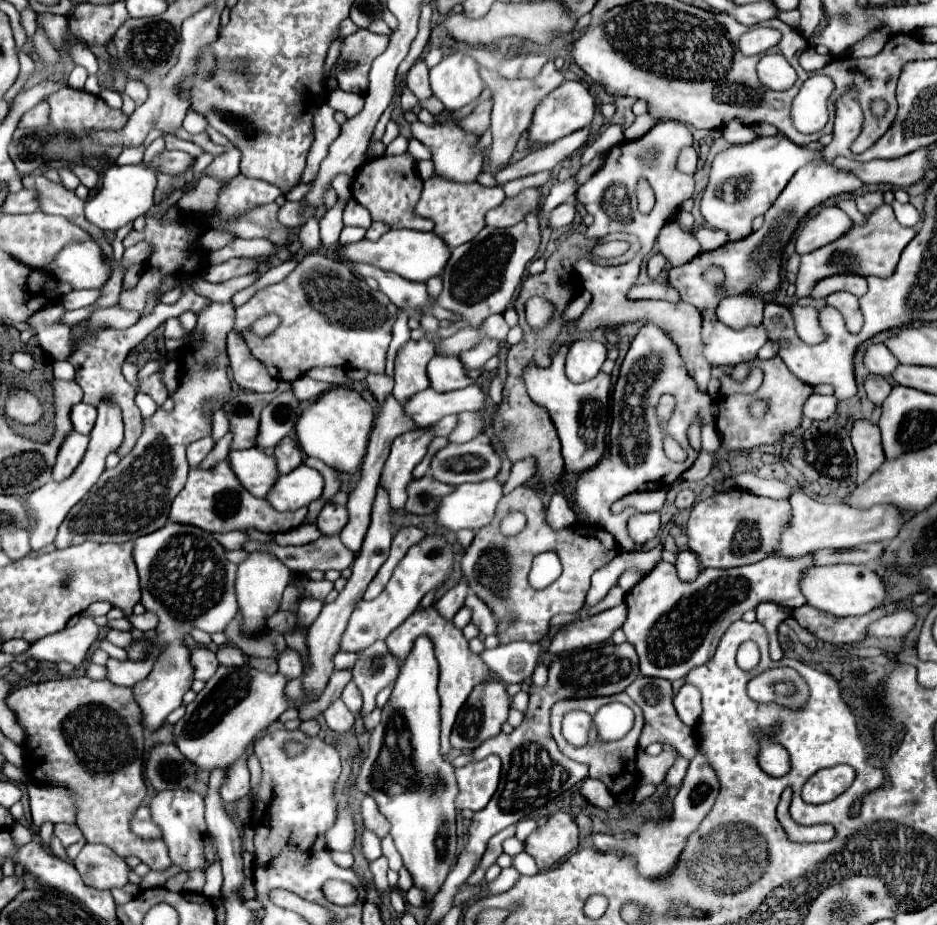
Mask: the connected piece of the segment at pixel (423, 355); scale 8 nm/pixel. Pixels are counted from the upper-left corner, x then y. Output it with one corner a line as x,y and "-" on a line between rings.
408,340
394,360
394,392
398,402
406,402
410,394
426,390
430,386
426,378
426,364
434,356
434,344
430,340

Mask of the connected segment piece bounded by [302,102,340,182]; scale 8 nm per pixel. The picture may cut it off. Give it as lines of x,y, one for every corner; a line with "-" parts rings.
322,102
314,114
314,142
308,154
308,164
302,174
302,182
312,182
318,174
320,162
326,158
330,144
338,138
340,126
334,120
334,108
328,102

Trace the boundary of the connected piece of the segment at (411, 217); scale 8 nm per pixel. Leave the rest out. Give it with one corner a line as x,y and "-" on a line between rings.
404,152
400,156
380,156
380,158
372,158
366,160
366,164
356,172
354,176
356,182
352,182
352,192
354,192
354,200
360,202
364,208
368,208
372,220
382,220
388,222
392,228
412,228
412,230
432,230
434,224
418,214
414,214
414,206
418,202
418,198
422,192
422,180
416,174
416,162
414,158

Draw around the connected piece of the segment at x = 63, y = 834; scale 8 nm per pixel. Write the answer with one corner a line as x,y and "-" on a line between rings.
56,824
54,834
60,838
64,848
68,848
72,842
78,842
82,838
82,832
78,830
76,824

